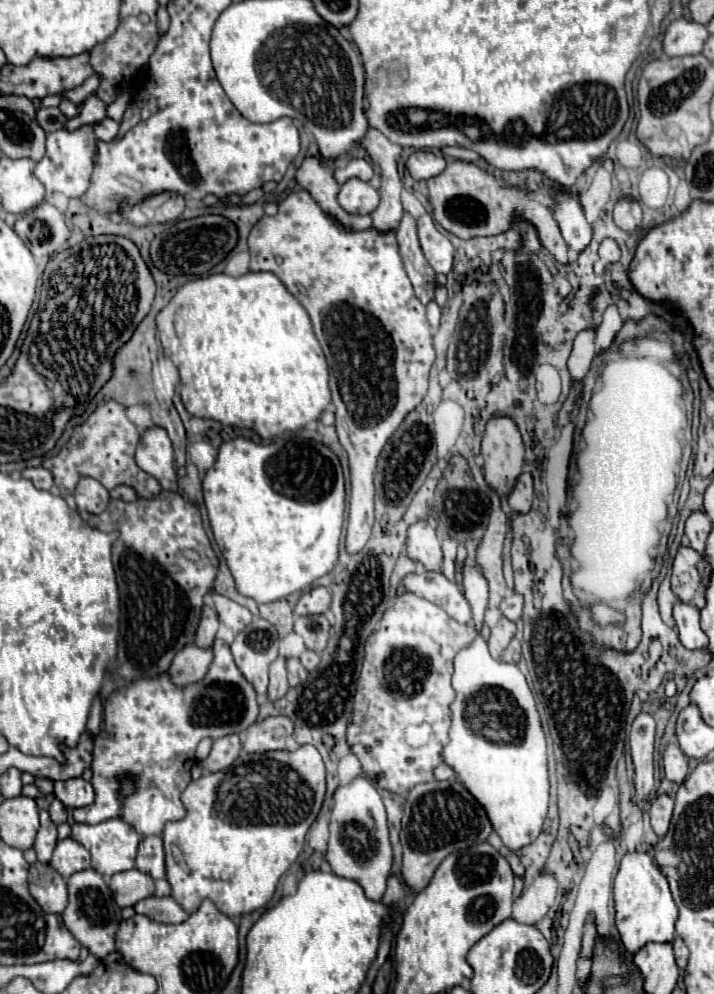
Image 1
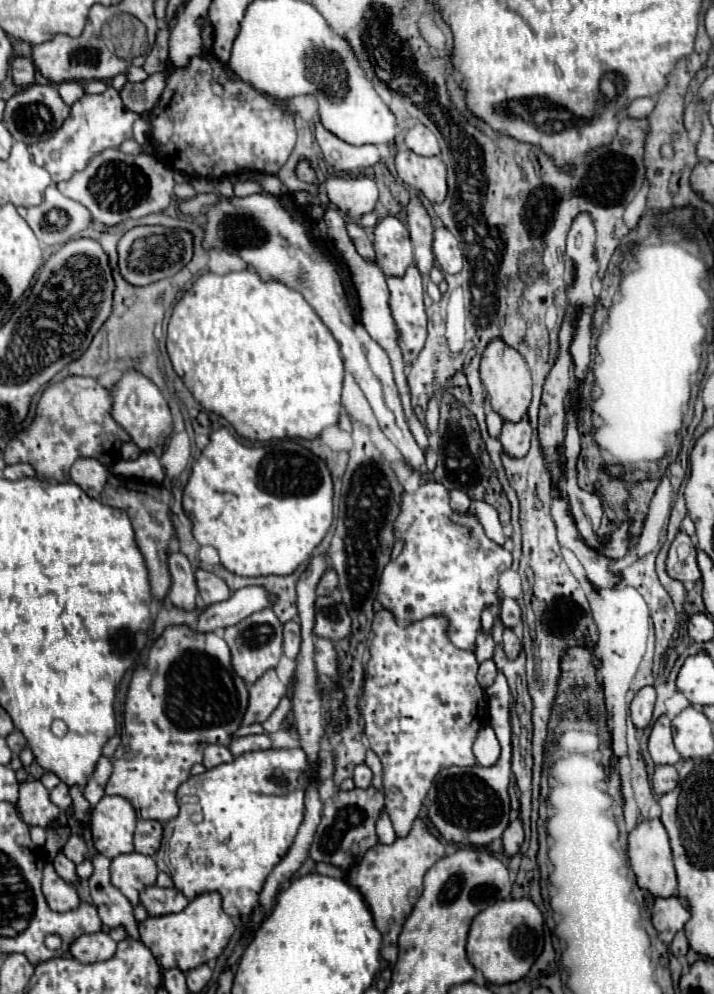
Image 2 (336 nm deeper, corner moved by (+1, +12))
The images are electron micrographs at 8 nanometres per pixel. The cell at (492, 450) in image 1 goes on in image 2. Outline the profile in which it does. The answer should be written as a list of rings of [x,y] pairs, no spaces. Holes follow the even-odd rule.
[[[495,337],[487,343],[481,357],[481,381],[485,391],[491,395],[491,407],[505,421],[521,421],[527,415],[531,403],[531,371],[523,355],[507,345],[501,337]]]

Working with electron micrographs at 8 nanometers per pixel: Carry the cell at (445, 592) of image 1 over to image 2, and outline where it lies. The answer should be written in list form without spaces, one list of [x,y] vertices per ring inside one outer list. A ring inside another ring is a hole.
[[[427,479],[413,493],[403,491],[401,513],[397,515],[393,535],[397,541],[403,541],[403,551],[383,569],[377,591],[381,605],[395,615],[399,625],[411,625],[413,621],[431,615],[445,617],[449,621],[449,639],[453,645],[465,651],[475,651],[475,637],[481,631],[481,611],[485,607],[499,605],[497,581],[499,575],[511,567],[511,553],[485,535],[483,525],[471,511],[455,511],[449,505],[449,489],[445,489],[445,485],[437,483],[435,479]]]

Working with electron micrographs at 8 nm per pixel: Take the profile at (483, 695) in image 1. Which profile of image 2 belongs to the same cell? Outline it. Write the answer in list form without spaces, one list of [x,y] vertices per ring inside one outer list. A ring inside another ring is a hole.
[[[517,819],[503,833],[503,853],[507,857],[517,855],[519,847],[521,847],[521,841],[523,841],[523,825],[521,825],[521,819]]]

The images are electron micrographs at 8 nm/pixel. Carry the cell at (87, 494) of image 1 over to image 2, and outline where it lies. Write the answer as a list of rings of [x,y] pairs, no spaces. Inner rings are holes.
[[[77,459],[71,467],[71,479],[89,497],[97,499],[107,481],[107,469],[97,459]]]

